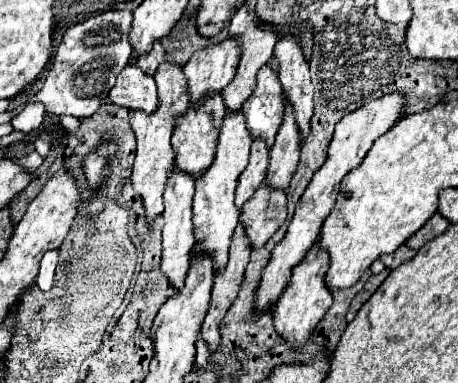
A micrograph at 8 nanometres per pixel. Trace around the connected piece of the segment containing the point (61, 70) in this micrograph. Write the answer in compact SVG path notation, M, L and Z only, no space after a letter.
M109 9L83 23L71 25L53 57L43 89L27 99L27 103L43 103L47 113L53 115L73 115L77 119L91 117L103 103L107 103L107 93L115 85L115 77L129 65L133 47L129 45L133 13L127 9Z

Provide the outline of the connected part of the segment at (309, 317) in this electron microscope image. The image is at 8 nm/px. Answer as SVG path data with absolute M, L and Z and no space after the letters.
M311 247L311 251L305 255L305 261L301 261L295 269L293 269L293 277L287 285L287 289L283 291L283 295L279 297L279 301L273 307L273 325L281 337L283 343L287 343L289 347L303 347L305 343L311 341L319 321L323 319L323 315L327 313L329 305L333 303L331 299L331 291L325 287L325 273L329 269L329 255L323 249Z

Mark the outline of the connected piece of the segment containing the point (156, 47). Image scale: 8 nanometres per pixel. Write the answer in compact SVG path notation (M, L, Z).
M159 41L153 43L153 49L149 53L145 53L145 57L137 57L137 61L133 61L139 69L143 69L147 75L153 75L157 65L163 61L163 55L165 55L165 49L161 47Z

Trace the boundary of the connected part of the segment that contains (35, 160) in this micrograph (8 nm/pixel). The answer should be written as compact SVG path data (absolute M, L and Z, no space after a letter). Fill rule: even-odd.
M29 153L29 155L25 155L25 157L19 157L19 159L11 159L13 163L19 163L27 173L33 173L41 163L43 163L43 157L39 155L39 153Z

